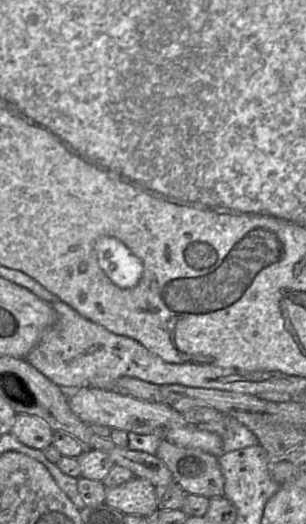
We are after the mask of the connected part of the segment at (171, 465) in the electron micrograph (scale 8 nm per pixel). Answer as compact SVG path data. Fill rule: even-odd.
M166 440L160 442L155 455L171 471L173 482L186 494L208 498L223 495L224 475L216 456Z

